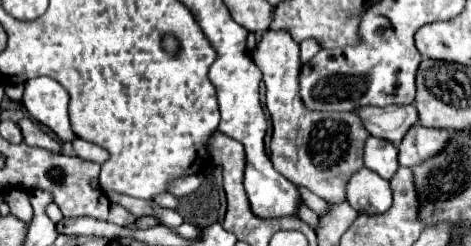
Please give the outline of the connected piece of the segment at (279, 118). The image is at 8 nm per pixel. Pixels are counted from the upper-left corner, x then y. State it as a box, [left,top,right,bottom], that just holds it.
[254,30,368,202]

